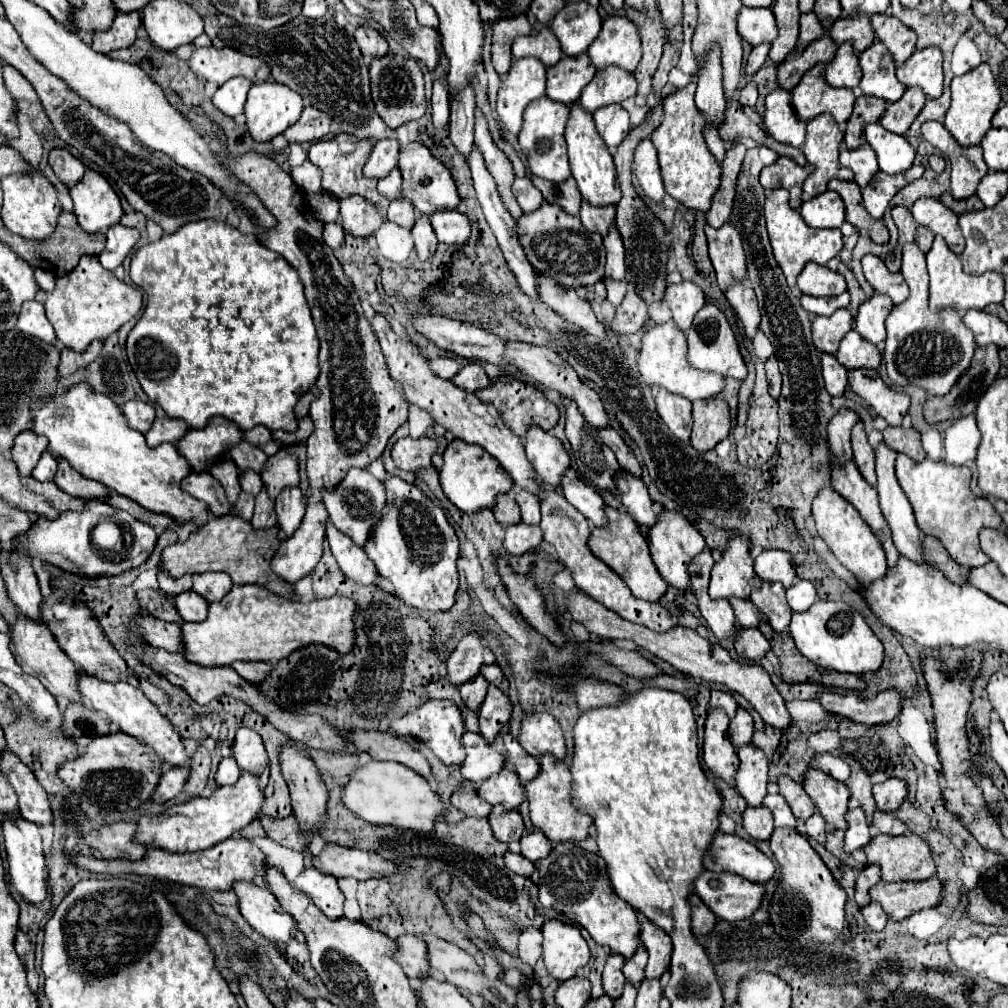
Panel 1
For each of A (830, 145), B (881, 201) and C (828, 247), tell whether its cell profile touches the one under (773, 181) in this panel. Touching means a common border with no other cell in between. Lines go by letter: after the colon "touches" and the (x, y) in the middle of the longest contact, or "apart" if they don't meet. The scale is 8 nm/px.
A: touches (806, 178)
B: apart
C: touches (789, 197)

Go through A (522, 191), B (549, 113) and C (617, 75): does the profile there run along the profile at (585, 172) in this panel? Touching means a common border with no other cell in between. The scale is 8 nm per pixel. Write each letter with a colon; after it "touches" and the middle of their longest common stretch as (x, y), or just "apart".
A: apart
B: touches (565, 143)
C: touches (583, 109)

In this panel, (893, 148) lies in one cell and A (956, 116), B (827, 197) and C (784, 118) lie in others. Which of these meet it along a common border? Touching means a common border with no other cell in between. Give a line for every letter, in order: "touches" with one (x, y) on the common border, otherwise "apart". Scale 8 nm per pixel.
A: apart
B: apart
C: apart

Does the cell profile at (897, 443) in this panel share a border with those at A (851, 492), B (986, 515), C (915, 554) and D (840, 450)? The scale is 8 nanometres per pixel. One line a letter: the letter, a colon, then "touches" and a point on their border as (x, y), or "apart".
A: apart
B: touches (910, 457)
C: touches (889, 447)
D: apart

